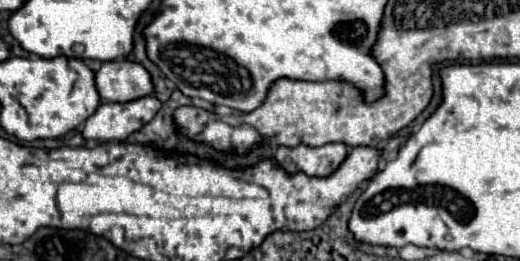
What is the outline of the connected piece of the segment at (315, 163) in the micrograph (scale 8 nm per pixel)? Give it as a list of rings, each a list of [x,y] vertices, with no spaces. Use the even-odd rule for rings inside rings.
[[[304,144],[296,148],[280,146],[274,155],[275,159],[283,153],[296,166],[296,170],[302,170],[308,176],[328,176],[346,158],[346,144],[326,144],[318,148],[304,146]],[[334,154],[336,154],[336,168],[334,168]]]

